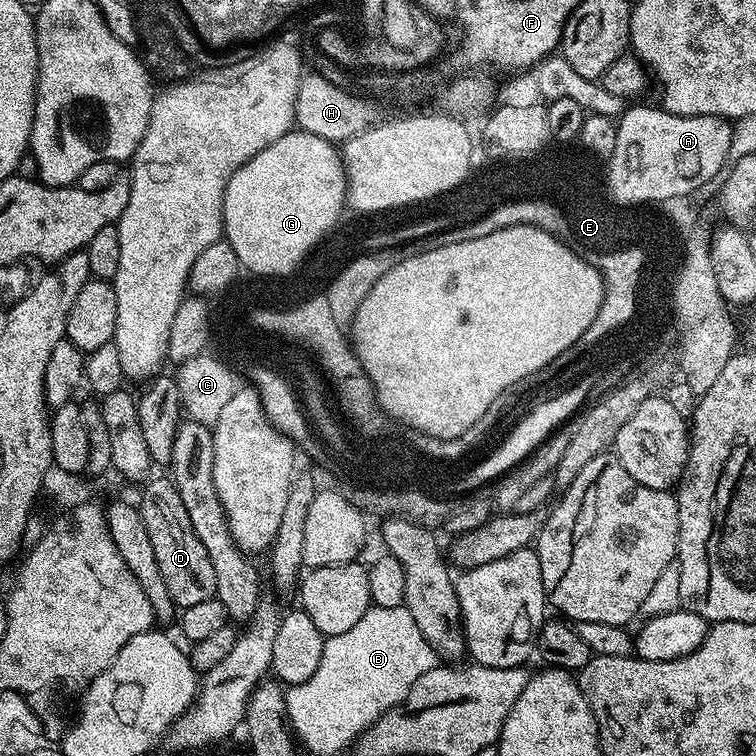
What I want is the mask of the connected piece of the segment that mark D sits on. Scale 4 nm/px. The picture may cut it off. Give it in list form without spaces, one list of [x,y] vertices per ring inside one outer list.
[[[151,480],[143,485],[144,493],[141,494],[140,500],[138,499],[138,507],[158,561],[158,570],[166,582],[166,590],[170,592],[170,598],[177,609],[183,610],[215,597],[214,566],[210,566],[210,556],[206,547],[199,541],[191,526],[190,517],[186,514],[174,480]]]

